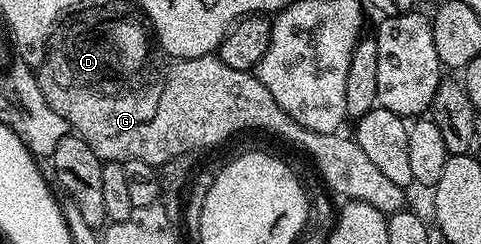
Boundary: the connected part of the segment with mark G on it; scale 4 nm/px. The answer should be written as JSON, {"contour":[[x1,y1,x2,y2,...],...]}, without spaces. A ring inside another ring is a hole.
{"contour":[[217,55,172,60,163,67,163,81,171,81,173,85,161,85,161,91,151,91,155,93,153,99,145,99,145,91,139,95,137,89,137,95,127,95,123,101,103,99,77,103,71,95,55,95,55,77,49,75,49,67,38,66,37,76,47,109,57,111,104,163,140,161,158,167,175,157,187,157,194,149,219,145,242,129,264,129,283,141,300,145,315,160,332,194,340,193,347,201,369,203,369,207,377,207,377,211,385,215,400,213,408,204,404,186,387,178,350,136,342,137,339,131,315,133,298,125,277,107,277,99,265,91,254,72,225,67],[47,79,53,83,47,83]]}

